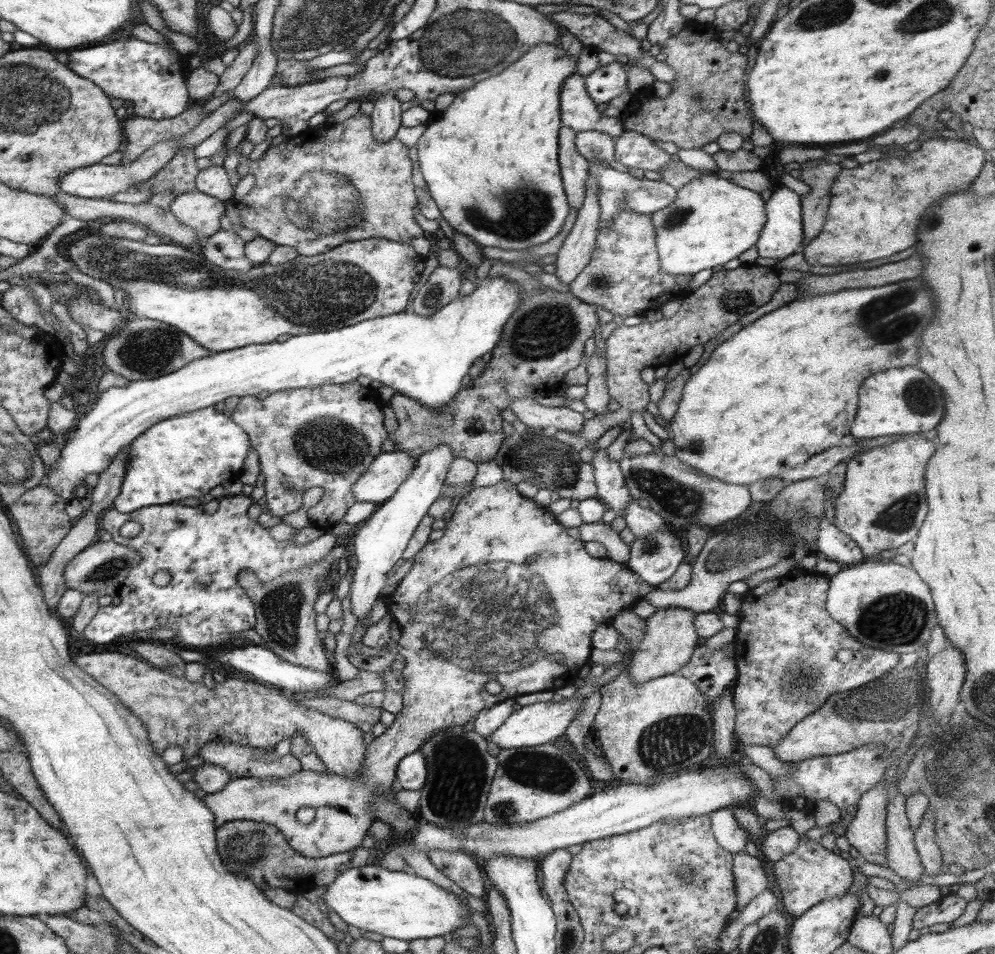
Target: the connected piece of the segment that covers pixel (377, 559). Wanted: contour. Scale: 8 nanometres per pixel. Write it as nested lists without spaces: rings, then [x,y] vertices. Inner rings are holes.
[[[439,442],[435,448],[419,454],[403,486],[399,486],[399,490],[395,490],[395,494],[387,502],[377,506],[377,510],[367,520],[363,520],[357,528],[353,528],[351,532],[353,544],[349,546],[349,552],[355,554],[357,568],[349,588],[349,600],[355,618],[363,618],[373,608],[373,600],[379,596],[383,588],[385,572],[393,568],[393,564],[401,558],[401,552],[405,550],[415,526],[423,520],[423,516],[429,514],[429,508],[435,506],[435,502],[439,502],[453,460],[455,454],[451,452],[451,446],[447,442]]]

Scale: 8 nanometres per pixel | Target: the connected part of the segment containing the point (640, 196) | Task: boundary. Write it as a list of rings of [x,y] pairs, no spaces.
[[[589,164],[589,178],[597,182],[597,204],[599,204],[599,224],[597,224],[597,234],[605,232],[611,228],[615,216],[623,212],[635,212],[635,214],[653,214],[655,210],[661,210],[669,206],[677,198],[677,190],[669,186],[667,182],[657,182],[657,180],[647,180],[647,178],[633,178],[629,172],[615,170],[611,166],[597,166]]]

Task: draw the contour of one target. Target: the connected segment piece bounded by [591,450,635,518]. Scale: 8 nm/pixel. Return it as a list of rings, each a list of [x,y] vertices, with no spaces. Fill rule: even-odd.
[[[599,450],[597,456],[591,462],[593,476],[595,476],[595,500],[601,502],[607,510],[615,512],[615,518],[623,518],[625,508],[635,502],[627,488],[625,488],[625,476],[621,472],[619,462],[613,462],[605,456],[605,450]]]

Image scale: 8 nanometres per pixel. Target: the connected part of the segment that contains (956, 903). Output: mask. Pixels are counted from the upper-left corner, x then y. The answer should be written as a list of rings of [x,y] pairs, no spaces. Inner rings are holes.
[[[949,894],[947,898],[935,902],[935,904],[919,908],[915,912],[915,920],[911,922],[911,928],[919,930],[919,932],[925,932],[925,928],[931,926],[931,924],[939,924],[939,922],[949,922],[951,924],[953,920],[957,920],[965,912],[965,908],[967,908],[965,900]]]

